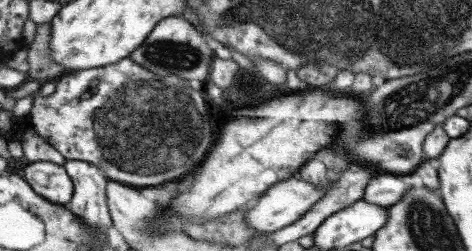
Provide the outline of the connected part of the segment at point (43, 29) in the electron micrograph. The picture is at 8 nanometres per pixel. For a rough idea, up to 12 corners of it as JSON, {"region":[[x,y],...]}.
{"region":[[50,24],[36,27],[29,44],[29,80],[47,81],[65,74],[50,57]]}

